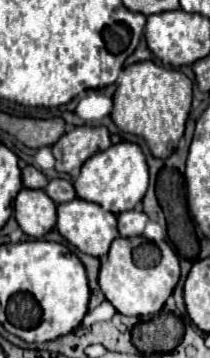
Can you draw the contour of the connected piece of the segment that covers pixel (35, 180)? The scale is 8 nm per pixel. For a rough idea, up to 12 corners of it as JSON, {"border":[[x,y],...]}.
{"border":[[34,166],[22,168],[24,186],[44,190],[48,178]]}

